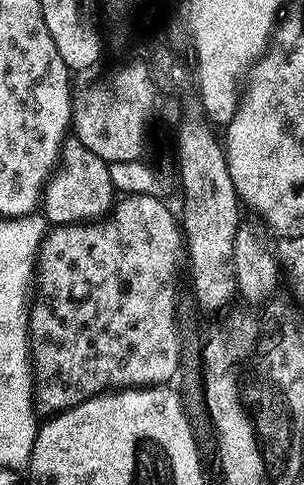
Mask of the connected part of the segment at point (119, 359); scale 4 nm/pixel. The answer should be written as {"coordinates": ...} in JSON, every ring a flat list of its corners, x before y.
{"coordinates":[[158,194,153,195,126,195,118,200,112,206,109,214,98,221,84,221,81,223,65,223,62,225,55,225,48,230,47,235,43,238,43,244,39,247,39,257,35,261,35,273,33,276,33,291,40,295,40,299,34,300,33,306,29,311,29,354,31,357,31,365,33,368,33,403,40,412,58,413,61,411,68,411,70,407,76,407,85,402,86,399,96,398,107,392,117,392,132,387,157,387,160,385,170,384,171,378,179,371,179,327,175,324,175,278,179,275,179,262,182,264,185,259,185,240,181,230,180,220,166,207,165,204,159,200]]}

